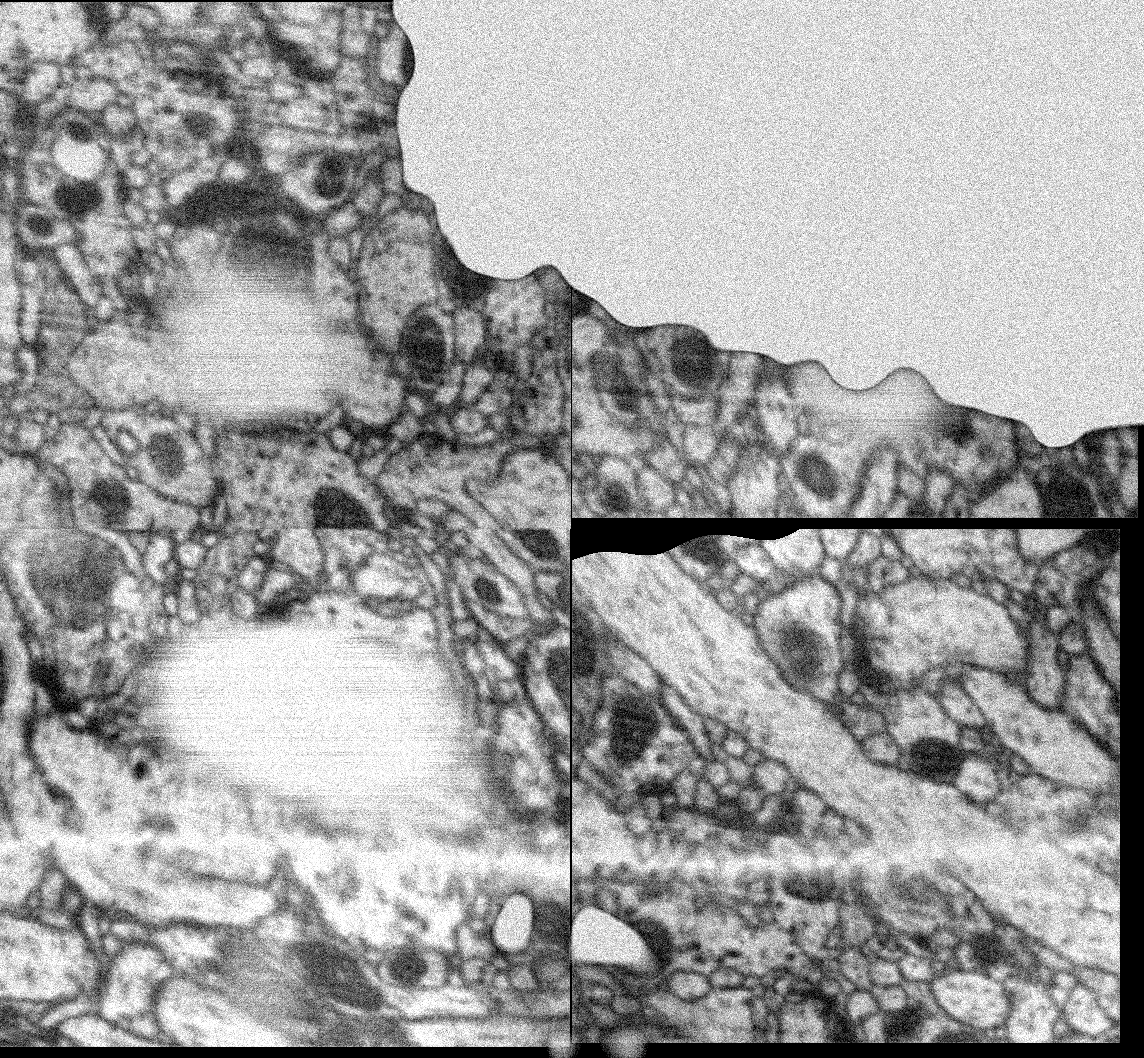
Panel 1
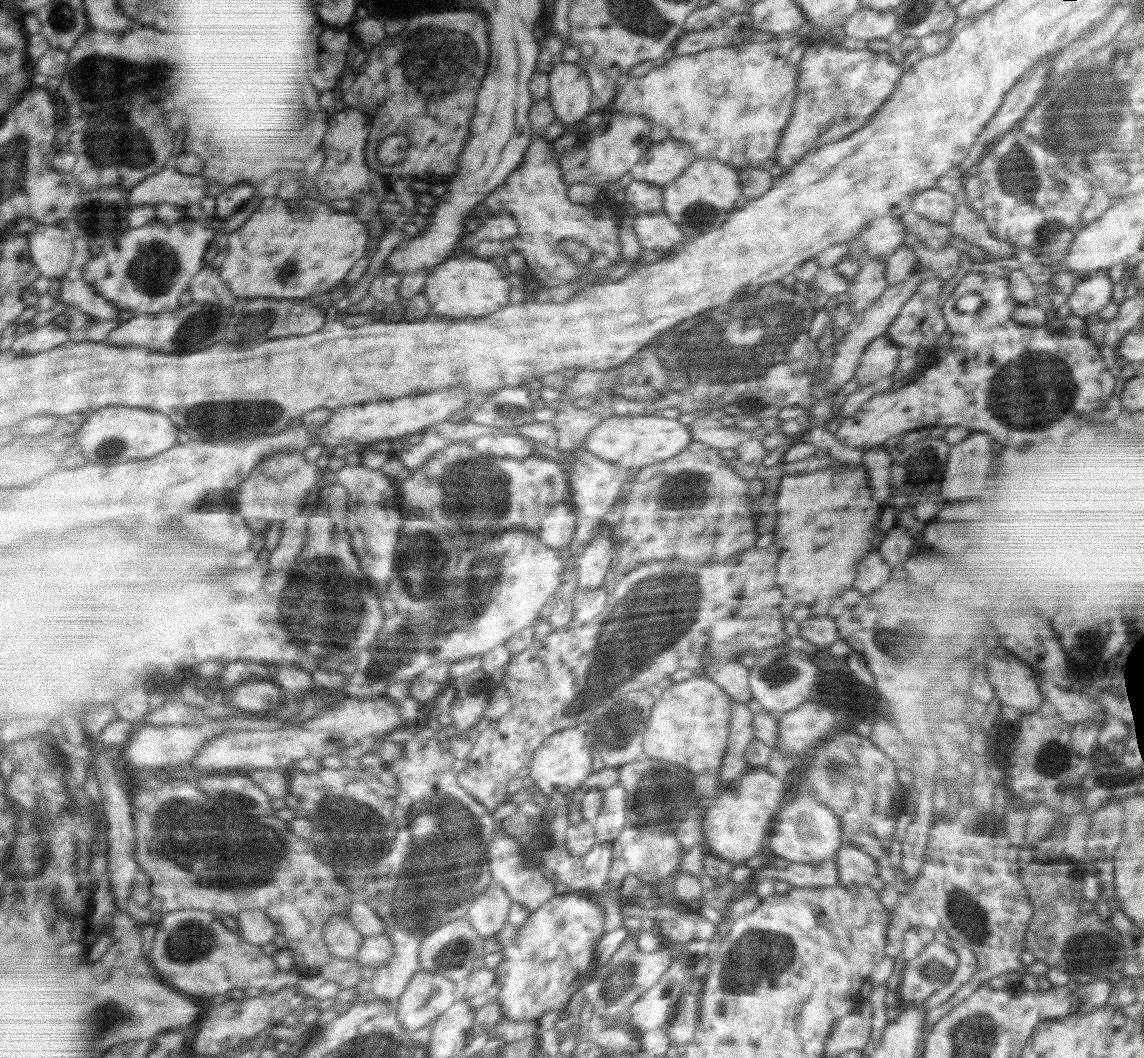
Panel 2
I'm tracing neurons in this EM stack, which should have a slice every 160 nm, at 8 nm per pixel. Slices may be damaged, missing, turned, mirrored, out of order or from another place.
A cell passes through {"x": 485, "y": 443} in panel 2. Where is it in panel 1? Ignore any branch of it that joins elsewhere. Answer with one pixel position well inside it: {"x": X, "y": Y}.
{"x": 1081, "y": 1013}

